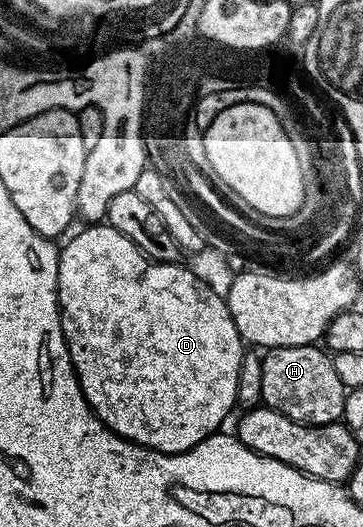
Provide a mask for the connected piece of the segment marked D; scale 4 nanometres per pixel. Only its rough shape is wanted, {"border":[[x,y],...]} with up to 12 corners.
{"border":[[108,225],[59,252],[59,324],[110,431],[216,434],[224,296]]}

